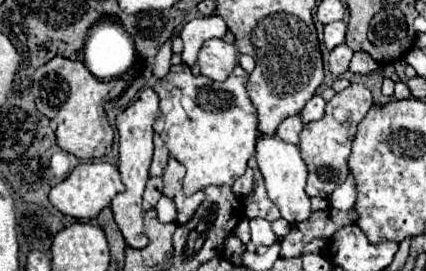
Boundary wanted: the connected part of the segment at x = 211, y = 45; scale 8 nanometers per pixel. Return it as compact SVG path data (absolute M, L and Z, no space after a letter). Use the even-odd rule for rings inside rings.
M209 39L199 51L201 75L213 81L225 81L237 65L237 49L223 39Z

